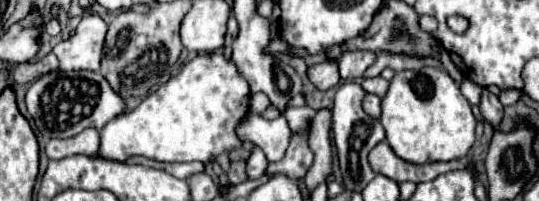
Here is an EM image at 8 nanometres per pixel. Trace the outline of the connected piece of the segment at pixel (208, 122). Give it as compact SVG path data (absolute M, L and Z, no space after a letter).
M221 51L197 55L191 59L179 75L171 77L165 85L161 85L157 91L149 93L141 105L137 105L133 111L117 115L101 129L101 147L99 157L113 159L113 161L125 161L131 155L143 155L147 159L155 161L201 161L209 163L221 153L229 153L233 149L239 149L243 141L237 135L237 125L247 117L249 113L249 101L251 91L247 81L237 73L233 63L225 61Z

